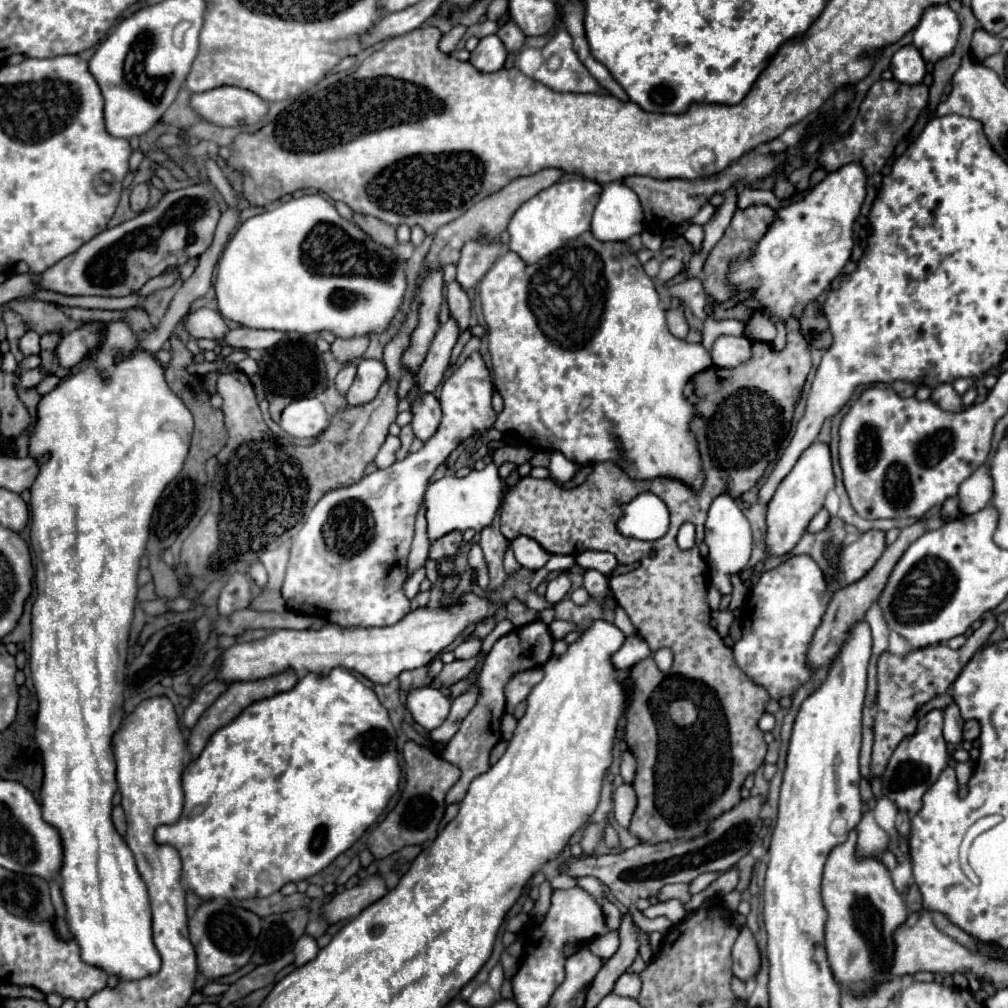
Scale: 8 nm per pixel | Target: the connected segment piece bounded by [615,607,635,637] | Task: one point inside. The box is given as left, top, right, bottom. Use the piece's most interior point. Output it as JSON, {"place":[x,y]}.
{"place":[622,621]}

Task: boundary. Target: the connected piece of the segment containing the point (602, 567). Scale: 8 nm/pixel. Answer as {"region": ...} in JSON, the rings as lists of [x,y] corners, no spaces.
{"region":[[[583,551],[575,557],[575,561],[585,569],[595,569],[603,575],[609,575],[617,565],[617,559],[611,553],[601,553],[601,551]]]}

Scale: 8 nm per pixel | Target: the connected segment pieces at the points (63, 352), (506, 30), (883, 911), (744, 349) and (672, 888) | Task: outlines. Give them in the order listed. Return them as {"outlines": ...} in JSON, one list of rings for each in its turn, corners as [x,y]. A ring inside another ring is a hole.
{"outlines":[[[[85,323],[59,341],[55,357],[63,369],[73,369],[99,345],[99,341],[101,341],[101,325]],[[93,335],[95,335],[95,345],[93,345]]],[[[505,21],[501,25],[501,29],[497,31],[497,37],[503,41],[507,53],[519,53],[521,47],[525,45],[525,35],[521,33],[521,29],[517,29],[517,25],[513,25],[511,21]]],[[[852,830],[849,839],[837,847],[827,857],[825,873],[823,873],[823,905],[829,913],[827,925],[825,925],[825,949],[827,959],[831,965],[831,971],[835,975],[835,981],[841,985],[847,985],[857,995],[867,995],[877,983],[883,983],[889,979],[891,969],[891,957],[893,957],[893,929],[901,925],[907,917],[907,907],[893,887],[889,869],[873,859],[873,857],[859,857],[857,855],[857,832]]],[[[723,335],[713,343],[711,349],[711,359],[715,367],[737,367],[745,361],[749,361],[753,355],[751,351],[751,341],[741,335],[741,337],[731,337],[731,335]]],[[[665,885],[655,893],[657,901],[667,901],[667,899],[679,899],[681,903],[689,901],[689,893],[687,893],[687,885]]]]}

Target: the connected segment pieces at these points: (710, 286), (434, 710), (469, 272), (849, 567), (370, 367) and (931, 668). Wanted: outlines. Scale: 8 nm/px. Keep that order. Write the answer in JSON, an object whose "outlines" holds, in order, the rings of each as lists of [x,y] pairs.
{"outlines":[[[[753,205],[753,207],[747,207],[747,209],[737,209],[735,211],[731,225],[727,227],[727,231],[719,239],[719,243],[713,247],[713,251],[709,253],[709,257],[705,261],[705,267],[703,267],[703,287],[715,301],[727,301],[733,295],[733,289],[727,283],[729,263],[735,257],[745,257],[757,245],[757,241],[765,235],[765,229],[773,221],[773,217],[775,217],[775,211],[771,207],[765,207],[765,205]]],[[[415,687],[407,693],[407,709],[411,717],[427,731],[439,727],[449,715],[451,701],[435,687]]],[[[469,241],[461,249],[461,259],[457,263],[457,283],[461,289],[475,287],[481,277],[491,269],[493,261],[501,255],[499,241]]],[[[871,529],[863,533],[857,541],[841,549],[841,569],[845,583],[861,579],[885,551],[885,533]]],[[[361,359],[357,365],[357,375],[353,385],[347,391],[347,401],[349,405],[363,405],[369,403],[375,395],[377,389],[381,387],[381,383],[385,381],[387,371],[383,361],[377,359]]],[[[995,617],[983,619],[981,627],[973,631],[973,635],[967,639],[967,643],[959,649],[951,649],[947,643],[931,645],[925,649],[909,651],[907,655],[893,655],[885,651],[877,661],[877,701],[875,701],[875,723],[873,723],[873,751],[871,751],[871,777],[881,777],[885,771],[885,765],[895,751],[897,743],[905,735],[913,735],[919,723],[917,711],[921,703],[931,701],[937,695],[943,695],[951,683],[959,677],[961,669],[967,665],[967,661],[987,643],[991,631],[995,629],[997,621]]]]}

